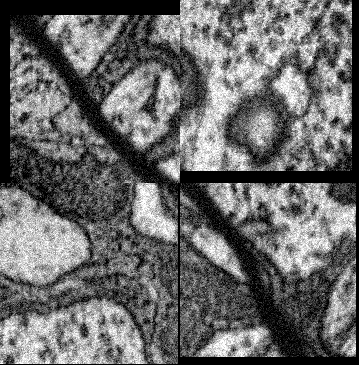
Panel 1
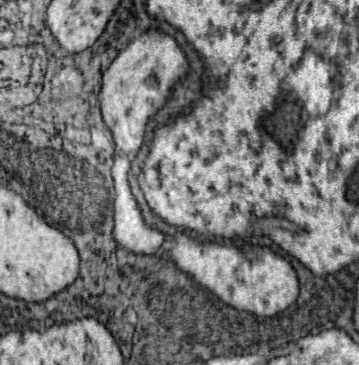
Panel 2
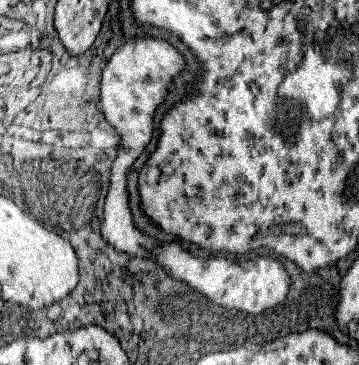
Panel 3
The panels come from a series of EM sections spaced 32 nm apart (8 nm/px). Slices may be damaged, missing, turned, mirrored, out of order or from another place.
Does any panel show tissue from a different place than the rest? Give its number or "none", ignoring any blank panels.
none

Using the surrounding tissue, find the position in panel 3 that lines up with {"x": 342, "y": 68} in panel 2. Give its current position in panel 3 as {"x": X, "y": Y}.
{"x": 344, "y": 71}

